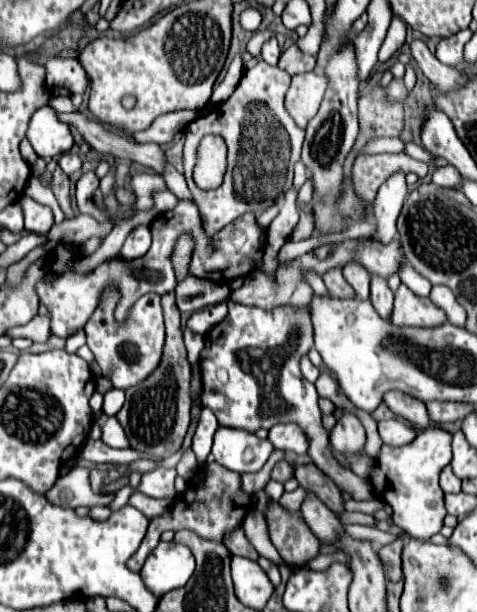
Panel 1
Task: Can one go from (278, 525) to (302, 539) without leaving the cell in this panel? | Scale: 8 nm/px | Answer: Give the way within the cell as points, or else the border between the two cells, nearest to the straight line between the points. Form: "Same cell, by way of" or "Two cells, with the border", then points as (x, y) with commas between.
Same cell, by way of (294, 523)

